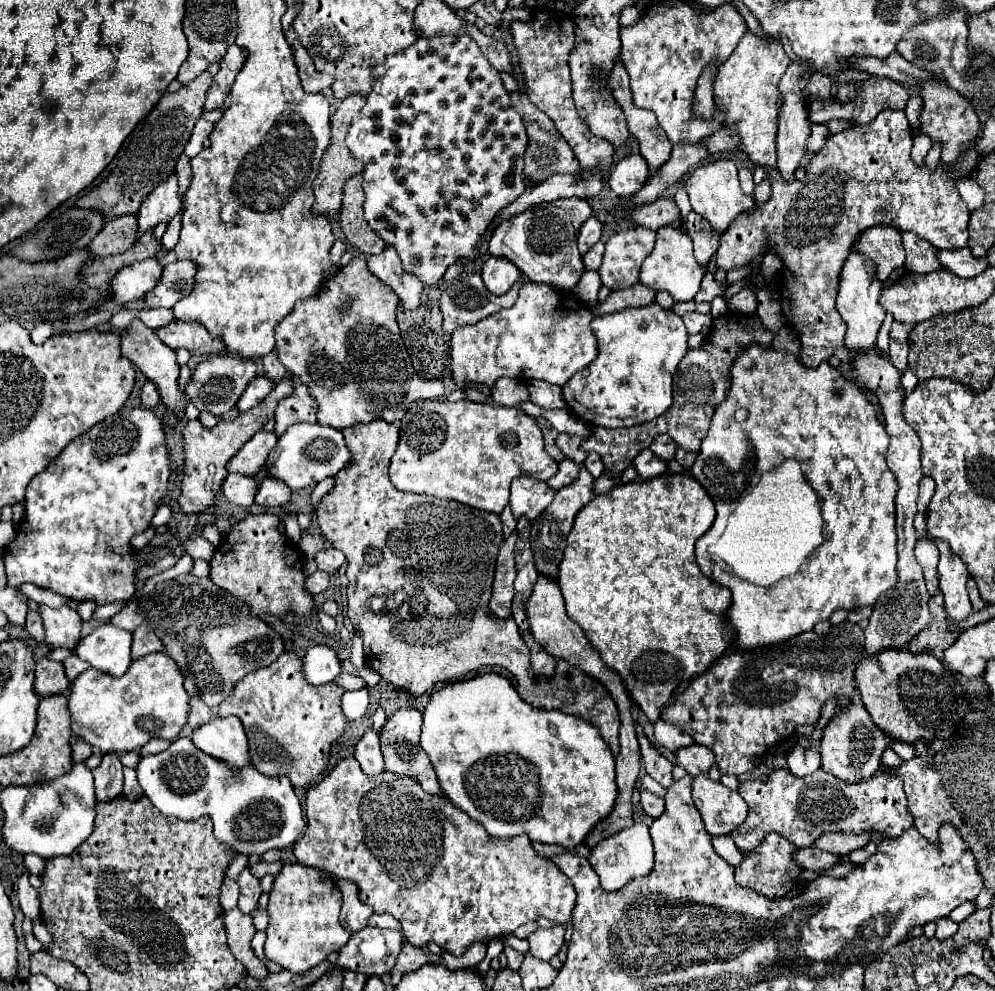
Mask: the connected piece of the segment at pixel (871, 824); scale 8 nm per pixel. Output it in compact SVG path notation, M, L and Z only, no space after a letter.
M775 769L767 781L761 781L761 779L741 781L737 793L749 805L747 819L731 833L737 849L743 853L757 849L769 833L779 833L795 847L811 847L823 833L829 833L829 831L855 831L855 833L873 831L875 839L883 839L883 837L901 835L909 827L913 827L911 815L905 803L903 779L899 779L899 775L893 775L881 769L875 771L875 775L871 775L869 779L863 779L859 783L847 783L843 779L835 779L835 775L823 769L817 769L813 775L807 775L807 777L795 777L789 769Z

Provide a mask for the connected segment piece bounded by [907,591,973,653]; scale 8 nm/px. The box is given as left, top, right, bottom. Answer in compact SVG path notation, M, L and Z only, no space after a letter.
M941 591L935 597L931 597L929 609L931 609L931 623L907 645L911 653L931 653L935 649L943 651L959 637L961 631L973 627L973 625L949 625Z

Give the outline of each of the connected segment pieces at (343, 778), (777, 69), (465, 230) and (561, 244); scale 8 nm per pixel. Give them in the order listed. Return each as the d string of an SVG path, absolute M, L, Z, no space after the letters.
M347 757L347 759L341 759L315 787L311 787L305 797L307 797L307 813L305 813L307 827L305 827L303 837L299 837L295 847L293 847L293 853L295 853L297 861L301 865L321 869L335 879L353 881L359 887L359 901L365 903L365 905L371 905L375 913L393 915L401 923L405 941L409 941L415 947L425 947L429 941L433 941L453 955L463 955L471 943L483 941L485 937L495 939L495 937L511 935L517 927L521 927L527 921L537 921L537 917L541 917L541 915L547 917L553 923L559 923L559 925L563 925L571 919L571 911L573 911L575 899L577 899L575 887L571 887L571 881L559 871L559 867L555 867L549 859L543 859L535 853L535 849L531 847L531 839L527 835L517 835L517 837L507 837L507 839L491 837L483 829L483 825L479 825L477 821L467 817L449 799L427 795L419 787L419 783L415 783L415 779L411 779L411 777L401 777L401 775L393 775L393 773L387 773L387 771L383 771L381 775L369 777L361 771L357 759Z
M747 31L729 59L719 65L719 75L713 83L713 95L717 107L723 111L725 125L737 125L739 133L739 149L747 155L753 165L775 169L775 131L777 131L777 115L781 107L781 99L777 93L777 83L787 71L791 59L783 51L783 45L775 39L765 43L755 33Z
M449 35L449 37L435 37L435 39L417 39L411 47L397 51L389 55L379 67L373 71L373 81L371 81L371 91L367 95L367 103L359 113L359 119L351 123L347 139L345 139L347 149L351 155L363 163L363 191L365 191L365 203L363 203L363 215L367 225L379 235L379 239L385 241L385 245L393 247L401 259L403 271L409 275L415 275L421 279L423 285L437 285L443 279L443 273L447 271L449 265L467 259L479 239L485 235L487 227L495 219L495 215L513 203L523 191L525 191L525 177L523 177L523 155L527 149L527 135L523 121L519 113L513 109L509 93L501 81L499 71L485 59L481 53L479 45L469 37L469 35Z
M581 197L557 199L551 203L541 203L529 209L529 233L513 233L523 237L507 235L511 221L501 221L489 241L488 253L504 257L515 263L515 266L529 279L543 279L543 283L555 285L559 289L571 291L579 277L583 275L581 253L577 251L577 229L593 215L589 203Z

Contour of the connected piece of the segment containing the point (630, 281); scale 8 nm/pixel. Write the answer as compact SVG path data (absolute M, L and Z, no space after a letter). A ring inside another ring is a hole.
M631 227L611 235L605 243L603 263L597 269L601 283L611 289L627 289L639 281L639 267L653 251L655 231L647 227Z

